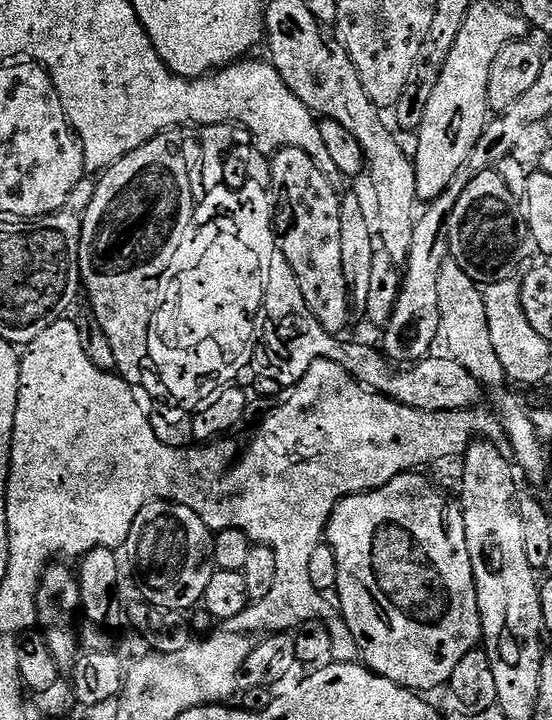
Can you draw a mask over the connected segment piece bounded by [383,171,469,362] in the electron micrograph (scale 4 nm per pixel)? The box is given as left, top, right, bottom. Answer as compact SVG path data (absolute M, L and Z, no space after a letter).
M463 171L454 174L450 182L444 187L444 193L434 201L431 201L428 213L415 221L412 230L412 244L408 247L406 269L408 273L402 276L398 295L392 308L392 314L387 320L384 332L384 348L388 351L387 359L408 360L404 362L419 362L429 355L428 347L433 347L436 339L436 331L439 324L438 299L435 297L435 282L440 275L442 258L448 256L448 242L446 239L446 225L448 216L452 212L456 199L467 186L469 177Z

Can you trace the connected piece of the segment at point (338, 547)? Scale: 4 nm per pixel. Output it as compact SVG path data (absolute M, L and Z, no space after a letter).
M407 471L404 475L394 477L392 481L378 489L368 492L360 492L354 496L348 496L337 502L333 512L329 516L326 529L326 548L332 551L336 559L336 596L340 599L338 605L339 615L343 617L350 634L353 635L356 643L356 650L359 659L369 672L386 678L397 684L399 688L408 688L417 694L428 694L435 688L443 689L448 683L450 674L454 672L454 666L470 651L473 651L478 644L478 628L474 623L474 608L470 601L474 596L472 587L472 568L468 564L468 554L454 537L448 533L444 525L444 500L432 489L432 484L424 476L418 475L415 471Z

